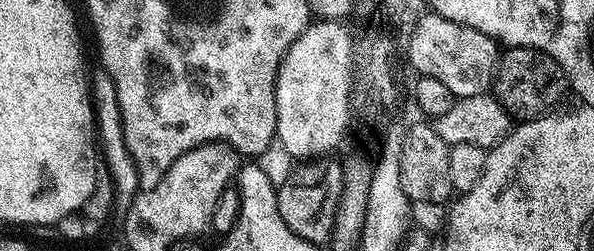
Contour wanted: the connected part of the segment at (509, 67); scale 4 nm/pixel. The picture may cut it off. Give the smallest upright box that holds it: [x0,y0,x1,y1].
[492,46,568,120]

